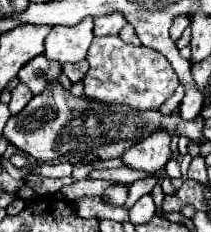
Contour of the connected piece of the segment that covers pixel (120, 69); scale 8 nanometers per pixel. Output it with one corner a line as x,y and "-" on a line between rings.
118,36
94,38
86,56
90,70
84,76
84,94
106,104
124,104
134,110
158,110
174,96
180,80
164,54
146,46
132,46

